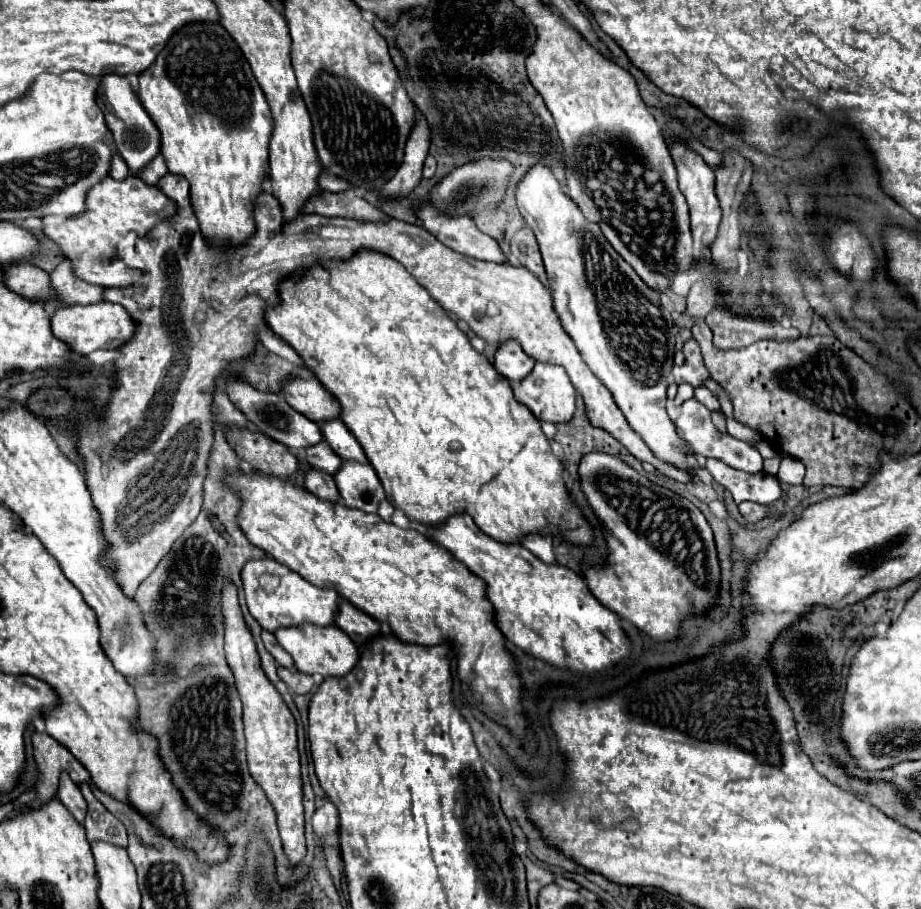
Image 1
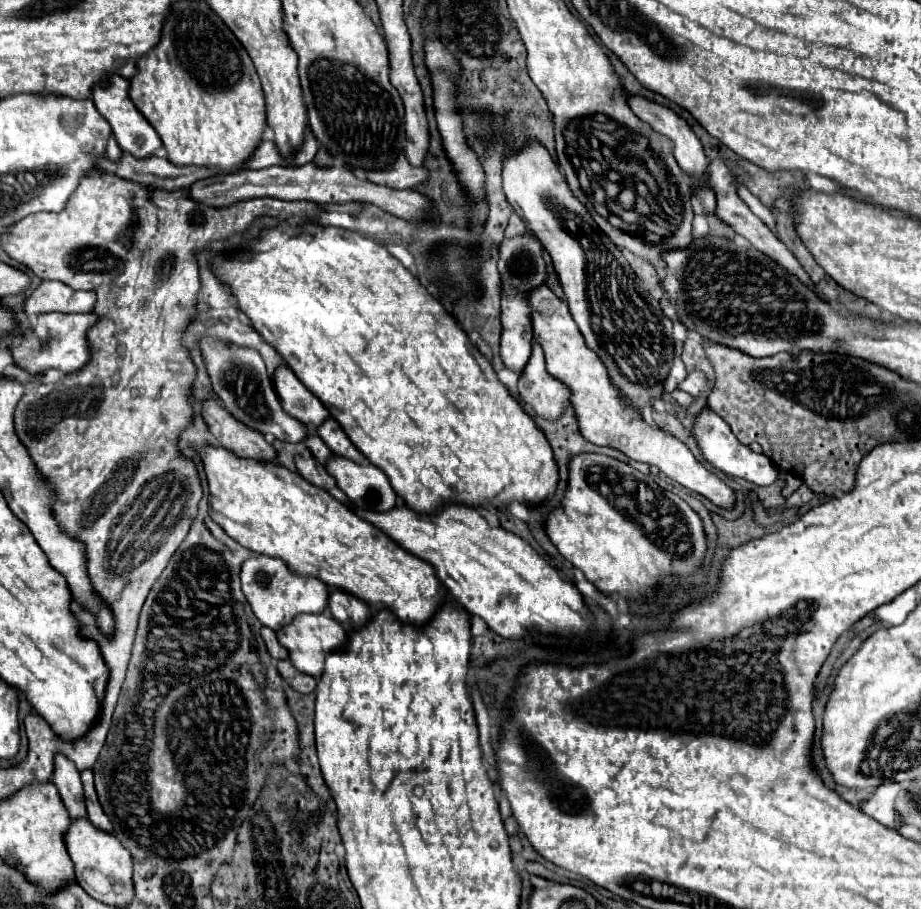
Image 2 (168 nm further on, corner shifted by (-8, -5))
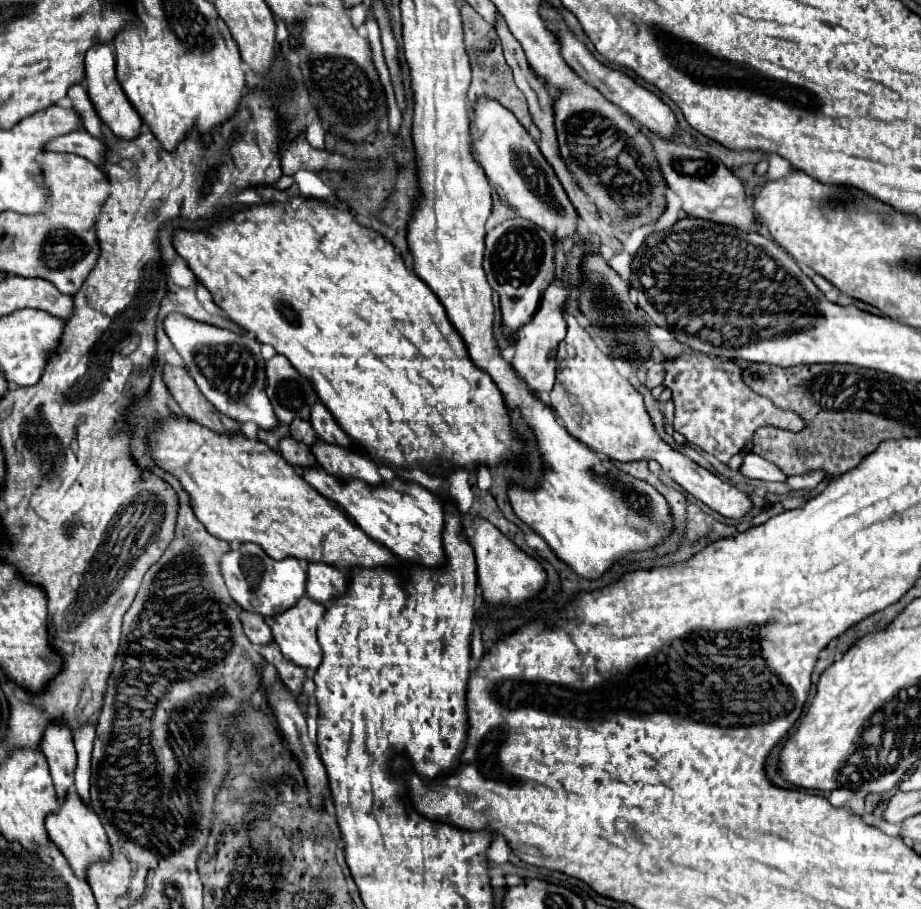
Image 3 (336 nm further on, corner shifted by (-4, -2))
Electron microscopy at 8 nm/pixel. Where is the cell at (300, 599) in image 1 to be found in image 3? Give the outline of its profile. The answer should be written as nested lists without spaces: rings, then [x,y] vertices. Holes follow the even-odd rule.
[[[250,543],[234,545],[230,553],[222,555],[220,567],[232,599],[244,611],[260,613],[264,617],[274,617],[294,607],[294,603],[298,603],[298,599],[306,595],[306,569],[300,565],[300,561],[292,557],[274,561],[258,545]]]

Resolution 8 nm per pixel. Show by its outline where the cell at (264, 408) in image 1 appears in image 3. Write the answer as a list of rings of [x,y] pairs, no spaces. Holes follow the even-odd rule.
[[[168,315],[164,321],[164,329],[176,351],[182,355],[190,375],[198,383],[204,397],[222,415],[228,415],[238,423],[254,421],[260,429],[266,431],[280,425],[264,391],[264,359],[260,357],[260,343],[256,339],[242,339],[228,329],[200,323],[184,315]]]

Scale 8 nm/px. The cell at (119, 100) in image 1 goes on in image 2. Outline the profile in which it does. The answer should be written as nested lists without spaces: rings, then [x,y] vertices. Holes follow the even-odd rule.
[[[110,74],[110,78],[106,78],[106,84],[98,82],[98,86],[94,86],[92,100],[94,100],[98,112],[108,120],[112,134],[118,140],[122,152],[130,152],[136,158],[146,158],[154,150],[158,150],[162,146],[162,142],[160,142],[160,136],[156,134],[156,130],[150,126],[150,122],[132,104],[132,100],[128,96],[128,88],[130,88],[128,80],[124,80],[118,74]]]

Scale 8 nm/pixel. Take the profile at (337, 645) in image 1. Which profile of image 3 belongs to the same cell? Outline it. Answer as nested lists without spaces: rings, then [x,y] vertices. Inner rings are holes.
[[[306,597],[302,599],[302,603],[296,603],[294,607],[290,607],[290,611],[284,611],[282,615],[276,615],[274,619],[266,619],[268,627],[272,629],[274,641],[280,645],[280,651],[284,653],[286,659],[290,659],[292,663],[304,669],[316,669],[320,665],[322,651],[316,641],[316,629],[324,613],[326,613],[326,607],[322,603],[316,603],[310,597]]]

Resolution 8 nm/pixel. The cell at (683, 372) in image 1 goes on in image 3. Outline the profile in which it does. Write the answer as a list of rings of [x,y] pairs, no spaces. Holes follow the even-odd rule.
[[[652,363],[648,365],[648,377],[646,377],[646,387],[658,387],[664,381],[664,365],[662,363]]]

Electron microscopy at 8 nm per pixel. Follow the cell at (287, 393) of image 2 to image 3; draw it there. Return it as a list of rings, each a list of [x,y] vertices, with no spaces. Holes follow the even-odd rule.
[[[274,355],[266,363],[266,393],[280,423],[290,425],[294,419],[310,419],[318,395],[308,379],[298,375],[284,355]]]

